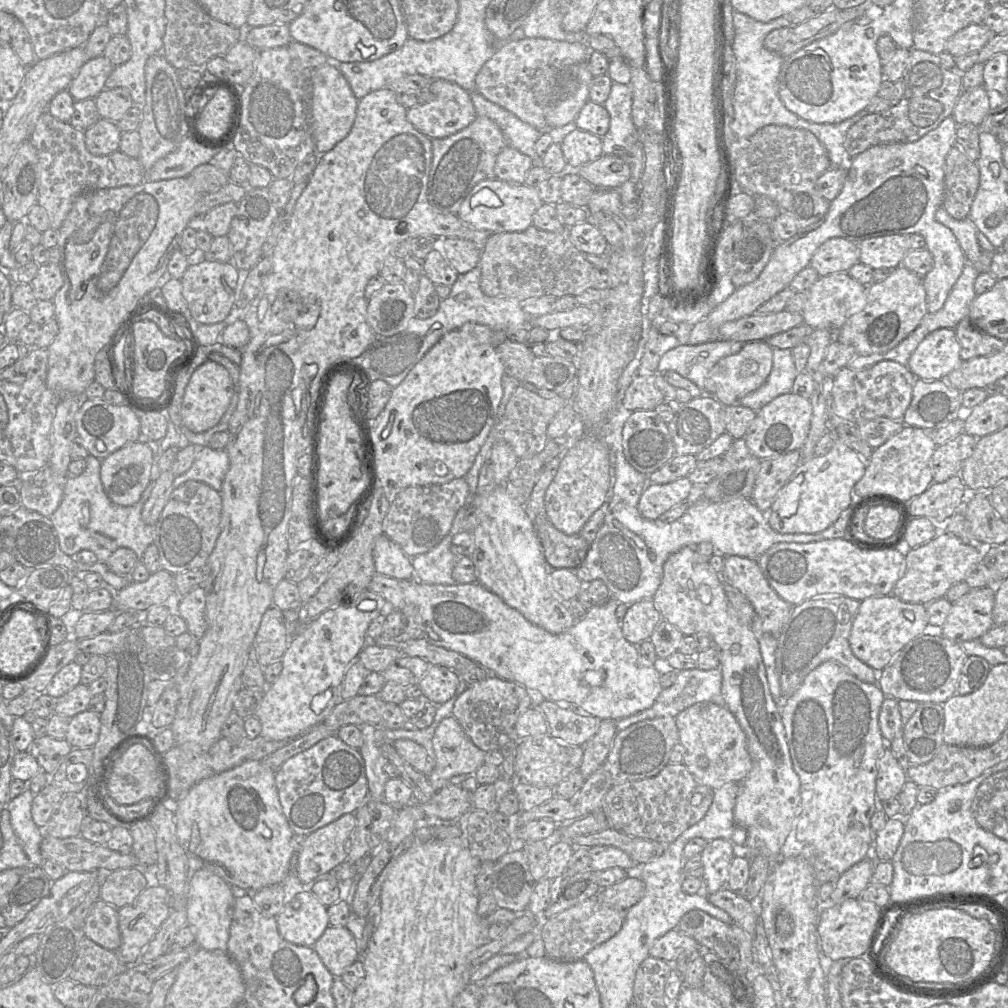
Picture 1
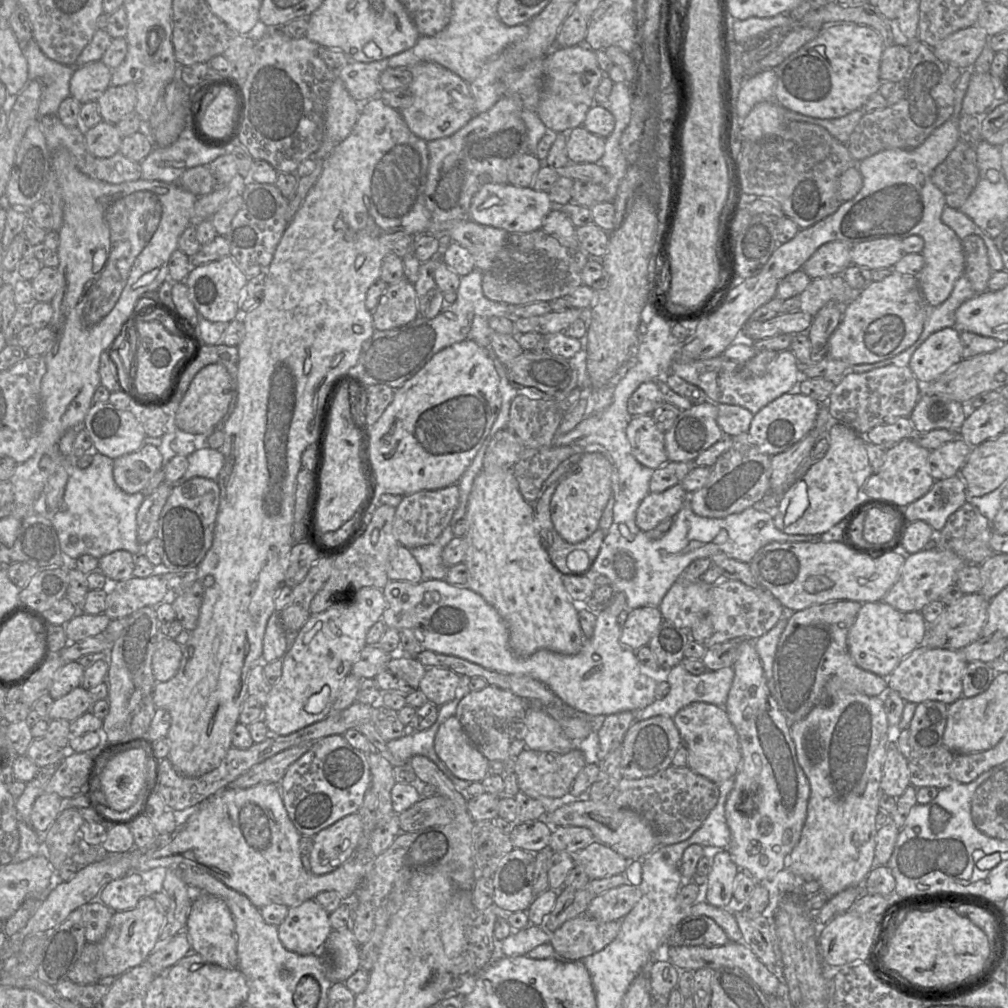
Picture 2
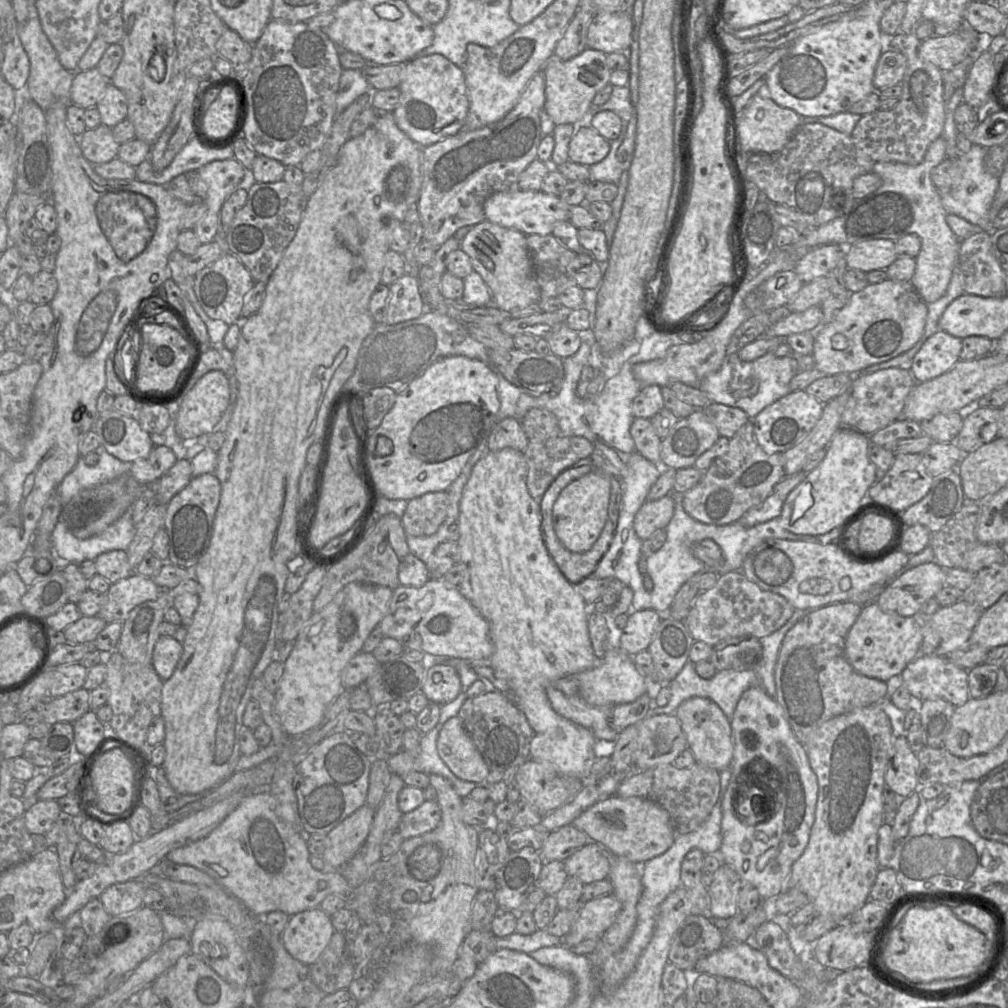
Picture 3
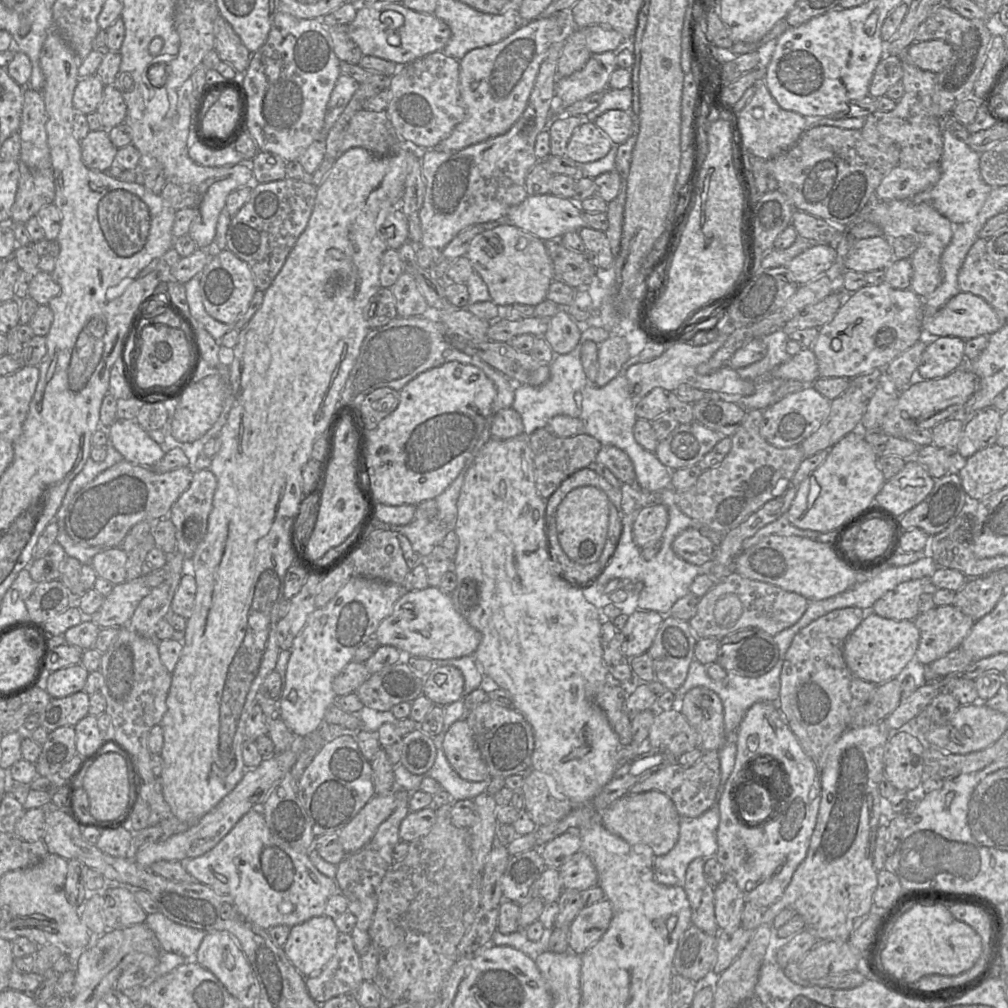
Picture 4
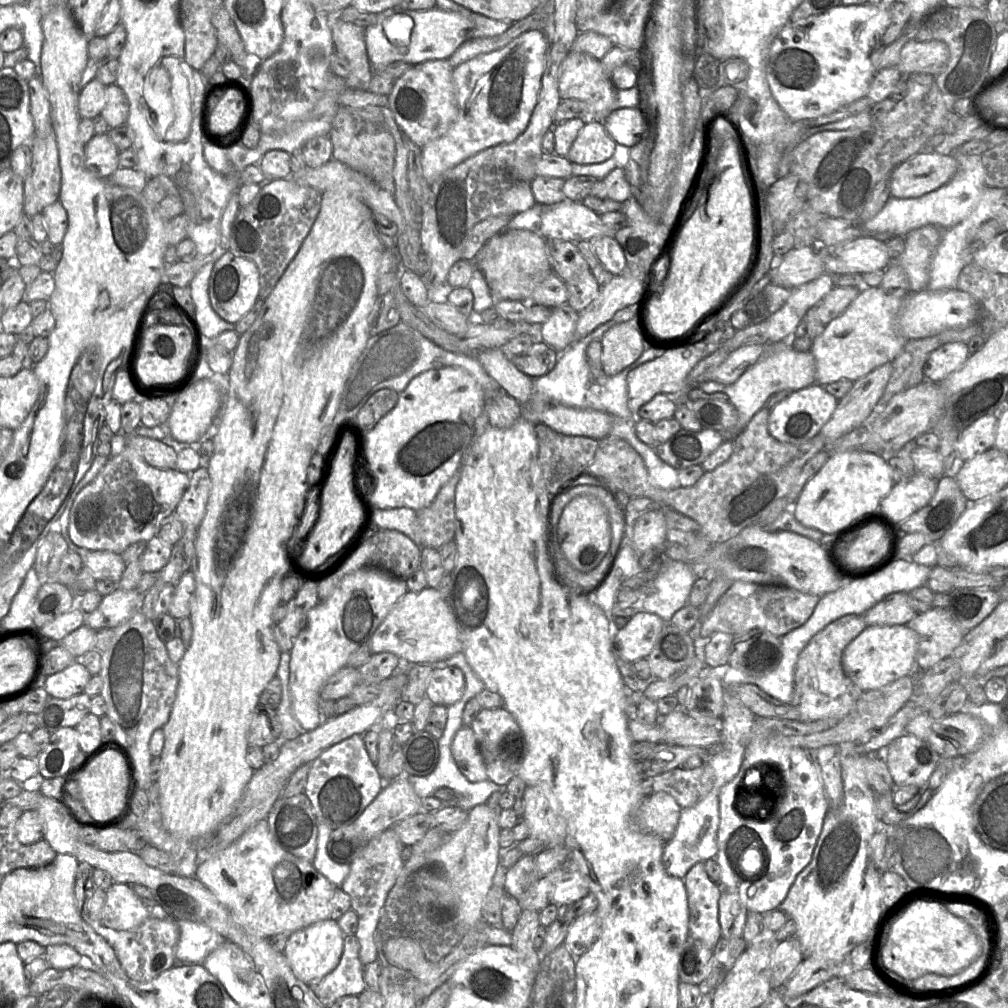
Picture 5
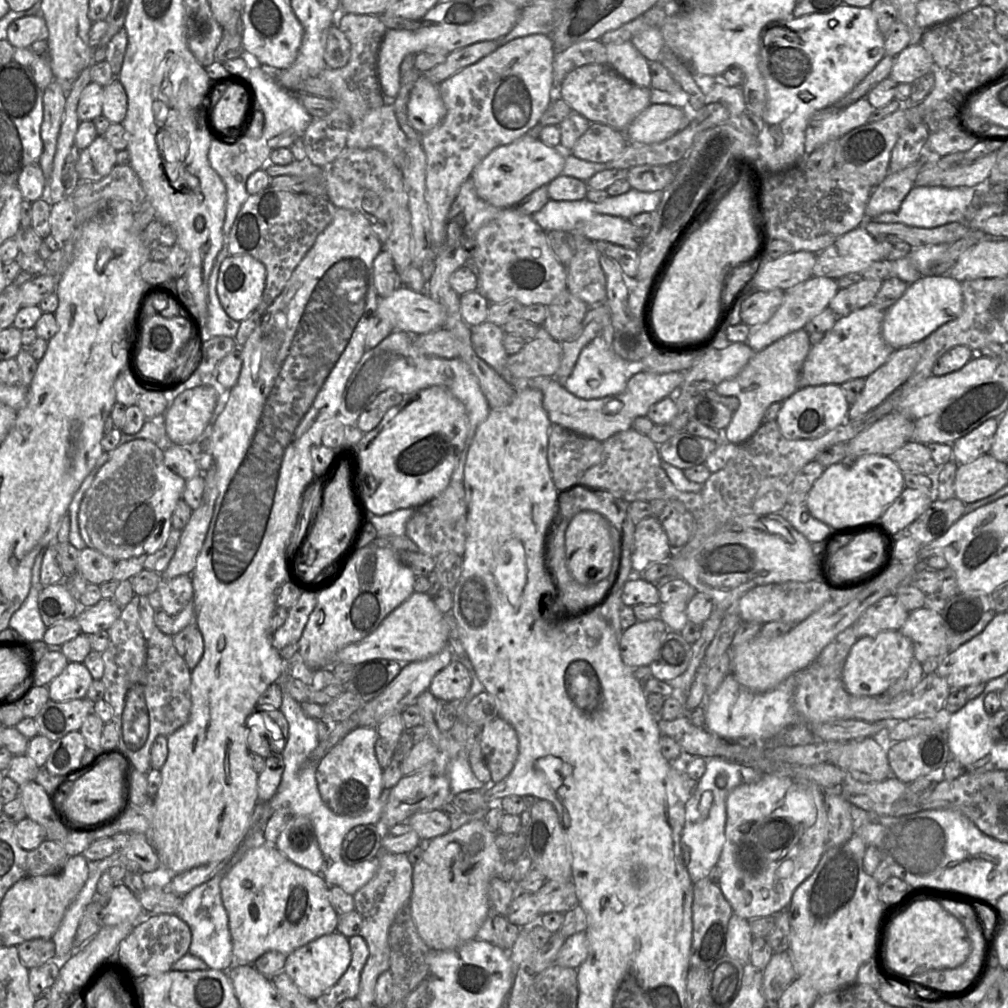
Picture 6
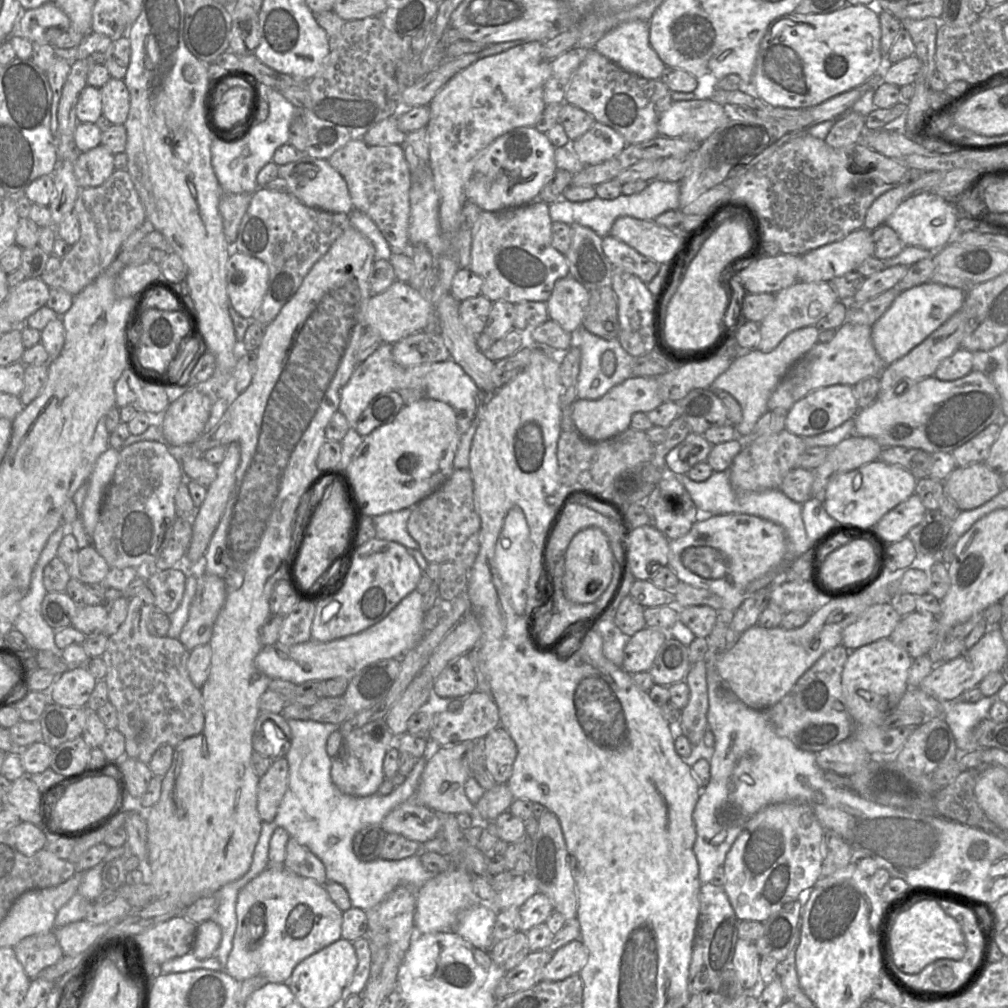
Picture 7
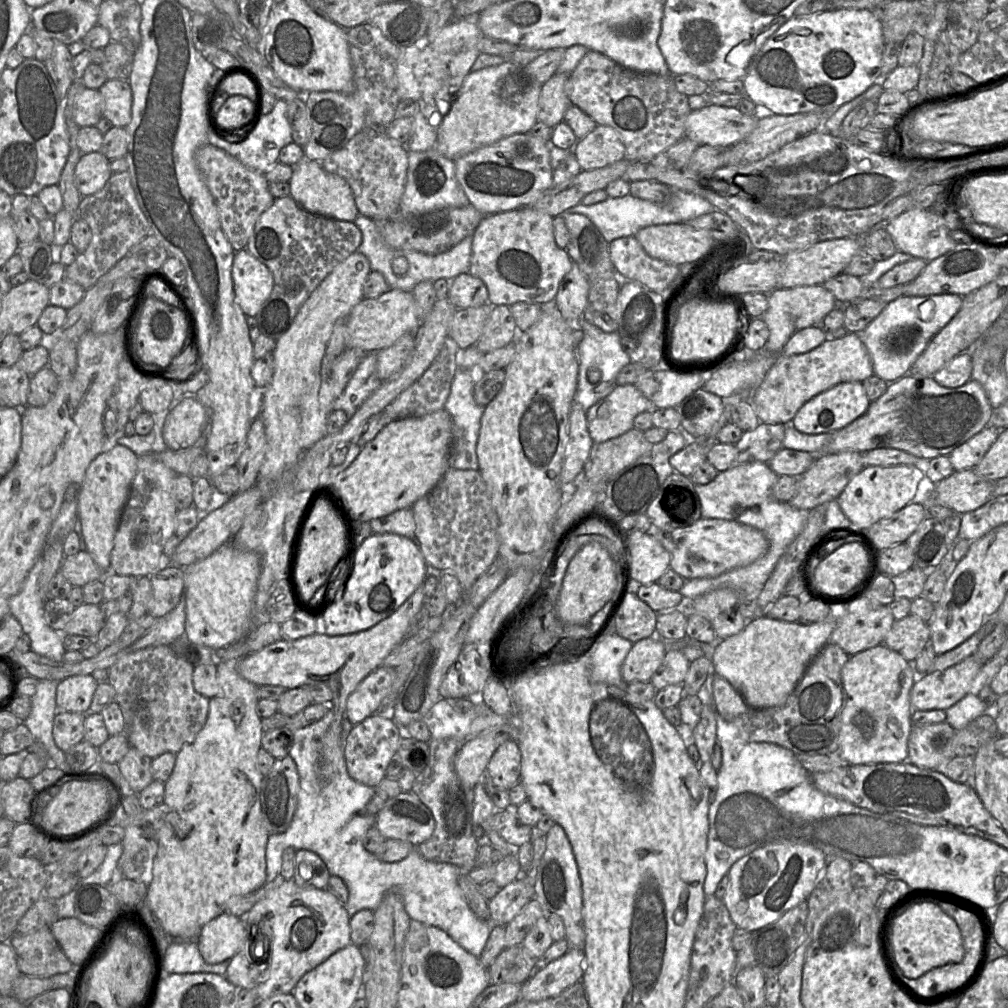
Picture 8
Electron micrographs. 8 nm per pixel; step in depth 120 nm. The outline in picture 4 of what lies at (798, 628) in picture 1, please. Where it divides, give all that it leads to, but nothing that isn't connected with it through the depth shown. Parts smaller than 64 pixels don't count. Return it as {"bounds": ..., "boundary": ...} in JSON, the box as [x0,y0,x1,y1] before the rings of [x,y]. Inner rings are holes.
{"bounds":[777,607,878,782],"boundary":[[[847,607],[812,621],[794,636],[783,662],[777,706],[805,753],[816,763],[820,782],[828,750],[849,729],[855,710],[869,700],[878,686],[855,676],[843,656],[846,639],[867,612]]]}

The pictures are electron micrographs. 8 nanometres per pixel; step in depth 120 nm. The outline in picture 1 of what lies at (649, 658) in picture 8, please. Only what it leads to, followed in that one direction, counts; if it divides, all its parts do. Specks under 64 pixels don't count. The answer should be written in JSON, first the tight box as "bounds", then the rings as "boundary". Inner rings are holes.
{"bounds":[621,599,661,646],"boundary":[[[653,599],[635,602],[628,606],[621,624],[624,638],[631,644],[638,646],[651,637],[661,620],[661,613]]]}

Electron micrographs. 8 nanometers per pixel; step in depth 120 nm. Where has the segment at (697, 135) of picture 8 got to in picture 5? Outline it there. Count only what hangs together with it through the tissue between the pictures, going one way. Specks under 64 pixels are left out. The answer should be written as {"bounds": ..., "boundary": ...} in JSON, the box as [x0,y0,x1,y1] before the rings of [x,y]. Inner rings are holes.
{"bounds":[603,108,649,147],"boundary":[[[620,108],[603,120],[611,138],[621,146],[633,147],[648,132],[649,124],[643,112],[637,108]]]}

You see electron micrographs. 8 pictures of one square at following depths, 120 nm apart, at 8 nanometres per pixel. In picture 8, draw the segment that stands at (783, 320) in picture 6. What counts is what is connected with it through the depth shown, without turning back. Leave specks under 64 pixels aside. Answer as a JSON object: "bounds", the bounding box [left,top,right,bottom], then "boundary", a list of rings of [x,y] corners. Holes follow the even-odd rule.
{"bounds":[761,285,839,354],"boundary":[[[823,285],[777,288],[769,293],[768,309],[761,317],[769,328],[764,351],[780,354],[788,340],[799,330],[820,325],[823,319],[839,305],[834,295]]]}

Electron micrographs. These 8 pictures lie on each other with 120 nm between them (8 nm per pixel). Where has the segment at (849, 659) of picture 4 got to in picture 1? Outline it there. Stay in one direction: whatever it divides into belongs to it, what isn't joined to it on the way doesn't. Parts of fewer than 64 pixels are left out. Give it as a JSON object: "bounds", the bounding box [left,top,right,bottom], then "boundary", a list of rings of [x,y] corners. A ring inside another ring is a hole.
{"bounds":[850,594,930,671],"boundary":[[[892,594],[864,599],[850,632],[853,654],[874,670],[882,671],[911,640],[930,630],[926,606],[904,602]]]}

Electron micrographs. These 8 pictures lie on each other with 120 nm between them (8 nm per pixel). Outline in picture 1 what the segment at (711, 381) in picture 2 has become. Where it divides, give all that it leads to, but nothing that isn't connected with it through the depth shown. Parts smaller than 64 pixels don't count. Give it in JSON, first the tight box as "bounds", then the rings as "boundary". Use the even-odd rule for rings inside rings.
{"bounds":[657,340,799,411],"boundary":[[[717,340],[703,344],[680,344],[660,359],[657,373],[675,371],[704,389],[710,370],[722,358],[738,353],[747,342]],[[773,348],[773,366],[767,380],[754,392],[739,400],[739,405],[759,411],[776,397],[792,392],[799,372],[792,349]]]}

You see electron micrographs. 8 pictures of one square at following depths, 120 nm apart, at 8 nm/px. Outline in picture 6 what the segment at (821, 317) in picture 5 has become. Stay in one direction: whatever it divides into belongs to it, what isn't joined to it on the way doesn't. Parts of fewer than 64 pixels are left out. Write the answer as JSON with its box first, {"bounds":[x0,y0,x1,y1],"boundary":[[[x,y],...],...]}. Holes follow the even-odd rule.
{"bounds":[828,279,883,317],"boundary":[[[862,279],[847,288],[839,289],[828,308],[838,317],[870,305],[881,288],[883,280]]]}

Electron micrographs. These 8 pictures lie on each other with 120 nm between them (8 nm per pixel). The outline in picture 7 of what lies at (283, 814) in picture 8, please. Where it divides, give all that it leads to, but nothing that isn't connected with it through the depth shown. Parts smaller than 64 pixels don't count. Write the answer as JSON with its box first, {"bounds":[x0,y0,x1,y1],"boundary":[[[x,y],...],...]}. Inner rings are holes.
{"bounds":[258,757,289,822],"boundary":[[[285,757],[271,762],[258,783],[258,813],[263,822],[275,819],[288,785],[289,766]]]}

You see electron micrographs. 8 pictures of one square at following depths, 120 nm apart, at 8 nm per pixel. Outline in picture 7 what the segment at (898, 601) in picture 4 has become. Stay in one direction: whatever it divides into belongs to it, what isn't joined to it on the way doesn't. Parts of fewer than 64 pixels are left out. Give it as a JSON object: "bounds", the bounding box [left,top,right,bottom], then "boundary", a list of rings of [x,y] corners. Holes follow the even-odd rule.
{"bounds":[842,603,902,650],"boundary":[[[891,603],[869,607],[861,617],[842,632],[842,645],[855,650],[883,638],[889,638],[902,616]]]}

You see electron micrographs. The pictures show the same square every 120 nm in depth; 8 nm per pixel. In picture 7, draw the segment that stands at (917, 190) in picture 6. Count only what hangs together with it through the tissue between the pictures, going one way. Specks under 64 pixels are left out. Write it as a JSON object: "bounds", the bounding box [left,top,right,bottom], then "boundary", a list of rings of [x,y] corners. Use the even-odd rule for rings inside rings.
{"bounds":[884,192,959,252],"boundary":[[[928,192],[906,198],[884,224],[897,233],[905,246],[916,246],[935,252],[953,242],[958,219],[959,210],[955,204]]]}

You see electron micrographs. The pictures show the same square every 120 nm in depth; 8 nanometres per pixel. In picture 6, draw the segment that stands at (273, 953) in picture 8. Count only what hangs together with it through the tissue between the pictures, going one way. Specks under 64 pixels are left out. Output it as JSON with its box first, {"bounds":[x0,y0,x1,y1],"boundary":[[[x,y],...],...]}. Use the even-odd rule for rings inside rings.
{"bounds":[220,843,339,965],"boundary":[[[263,843],[248,850],[220,883],[234,965],[253,964],[268,951],[287,956],[297,948],[337,931],[339,916],[330,903],[329,887],[320,874],[296,865],[276,845]]]}

